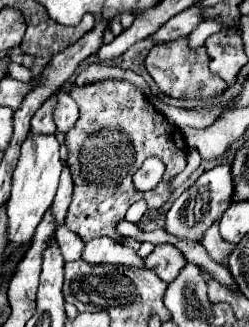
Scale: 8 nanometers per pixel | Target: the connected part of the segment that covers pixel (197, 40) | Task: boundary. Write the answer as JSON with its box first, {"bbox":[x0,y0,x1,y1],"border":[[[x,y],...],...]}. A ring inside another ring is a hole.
{"bbox":[187,19,223,49],"border":[[[213,19],[213,21],[201,21],[201,23],[187,35],[187,45],[189,45],[191,49],[203,47],[203,43],[207,41],[207,37],[209,37],[211,33],[221,31],[221,29],[223,29],[223,25],[221,25],[219,19]]]}

